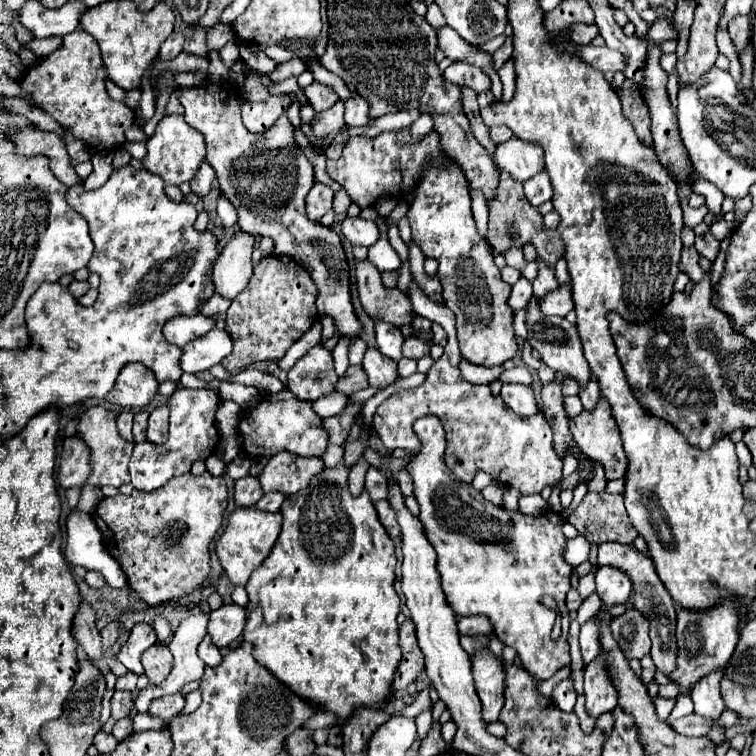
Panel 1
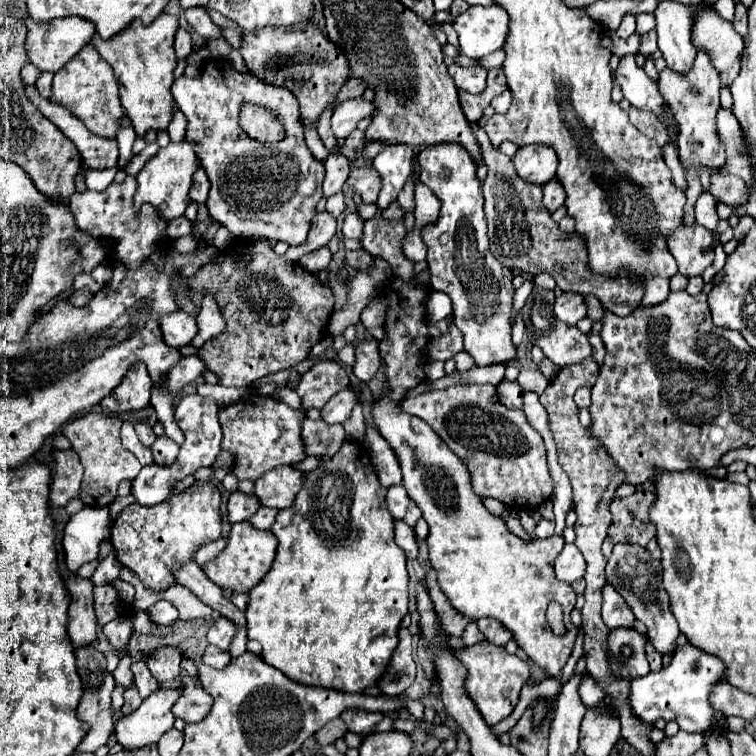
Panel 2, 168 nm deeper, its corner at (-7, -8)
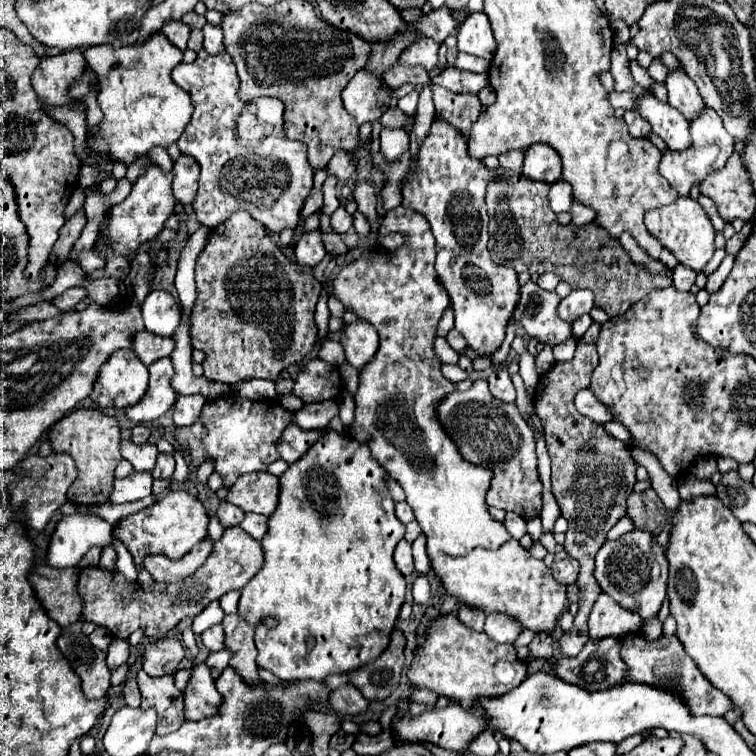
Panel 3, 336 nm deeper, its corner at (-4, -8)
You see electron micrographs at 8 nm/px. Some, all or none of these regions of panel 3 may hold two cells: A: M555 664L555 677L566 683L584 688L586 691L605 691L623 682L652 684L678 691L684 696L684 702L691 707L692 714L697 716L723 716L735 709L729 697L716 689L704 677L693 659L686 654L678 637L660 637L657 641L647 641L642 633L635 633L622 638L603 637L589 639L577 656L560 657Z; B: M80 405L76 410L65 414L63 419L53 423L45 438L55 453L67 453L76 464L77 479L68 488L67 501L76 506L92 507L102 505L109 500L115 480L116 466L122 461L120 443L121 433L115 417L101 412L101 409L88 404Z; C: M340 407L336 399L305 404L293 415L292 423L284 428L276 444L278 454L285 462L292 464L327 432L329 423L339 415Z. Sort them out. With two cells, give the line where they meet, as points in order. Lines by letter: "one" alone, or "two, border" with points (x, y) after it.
A: two, border (621, 638), (620, 658), (627, 665), (625, 681)
B: one
C: two, border (293, 422), (305, 429), (324, 428), (326, 430)

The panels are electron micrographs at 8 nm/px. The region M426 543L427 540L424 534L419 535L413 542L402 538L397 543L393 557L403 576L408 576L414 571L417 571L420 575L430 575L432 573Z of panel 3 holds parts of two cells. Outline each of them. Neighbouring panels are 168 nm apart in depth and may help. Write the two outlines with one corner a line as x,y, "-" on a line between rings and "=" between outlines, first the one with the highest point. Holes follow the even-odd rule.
421,534
412,542
413,559
417,573
430,575
432,573
430,559
426,549
426,537
=
402,538
395,547
393,557
394,561
396,561
396,566
403,576
408,576
415,571
412,542

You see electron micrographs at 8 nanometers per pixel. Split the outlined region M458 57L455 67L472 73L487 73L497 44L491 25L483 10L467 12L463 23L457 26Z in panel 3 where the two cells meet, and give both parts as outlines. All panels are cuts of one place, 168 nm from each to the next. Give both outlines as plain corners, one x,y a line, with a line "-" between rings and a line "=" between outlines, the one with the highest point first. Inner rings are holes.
483,10
467,12
463,23
457,26
457,48
459,52
491,60
494,58
497,44
491,25
=
458,52
457,56
455,67
458,67
458,69
465,69
465,71
478,74
487,73
487,71
489,71
491,62
488,62
488,60
462,52

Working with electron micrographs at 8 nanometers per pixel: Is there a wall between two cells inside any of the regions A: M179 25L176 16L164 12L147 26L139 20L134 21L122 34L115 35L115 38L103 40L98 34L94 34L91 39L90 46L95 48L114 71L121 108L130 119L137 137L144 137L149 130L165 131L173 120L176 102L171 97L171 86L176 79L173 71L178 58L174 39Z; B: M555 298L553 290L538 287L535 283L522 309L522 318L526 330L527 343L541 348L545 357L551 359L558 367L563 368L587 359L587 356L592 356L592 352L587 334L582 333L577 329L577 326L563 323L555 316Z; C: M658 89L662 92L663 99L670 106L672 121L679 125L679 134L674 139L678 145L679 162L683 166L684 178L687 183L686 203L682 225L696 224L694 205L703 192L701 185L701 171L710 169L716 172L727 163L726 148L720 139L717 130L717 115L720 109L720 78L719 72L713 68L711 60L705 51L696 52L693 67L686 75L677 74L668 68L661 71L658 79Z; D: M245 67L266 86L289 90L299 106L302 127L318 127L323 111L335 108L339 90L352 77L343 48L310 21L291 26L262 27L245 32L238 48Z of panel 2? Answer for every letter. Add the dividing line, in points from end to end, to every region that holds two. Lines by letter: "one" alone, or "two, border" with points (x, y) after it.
A: one
B: one
C: one
D: one

